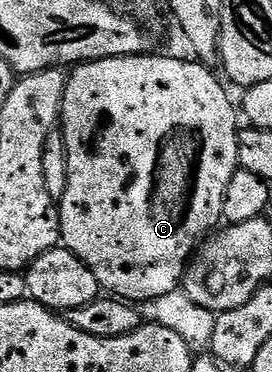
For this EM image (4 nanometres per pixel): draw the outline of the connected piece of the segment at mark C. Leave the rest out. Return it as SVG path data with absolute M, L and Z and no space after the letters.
M158 55L117 56L103 60L87 60L85 64L77 65L67 75L66 88L62 91L60 131L66 143L68 186L64 190L58 210L60 240L69 252L76 254L76 258L84 262L84 266L88 266L88 270L92 270L92 274L96 274L99 289L127 302L145 302L152 298L160 298L160 294L179 291L186 274L186 266L190 263L196 249L211 235L212 230L219 227L224 206L224 190L228 190L228 182L232 182L232 174L239 169L240 116L236 111L235 101L233 104L229 94L222 89L223 81L221 79L218 81L210 73L213 71L201 62L195 62L193 59L177 60L174 56Z

